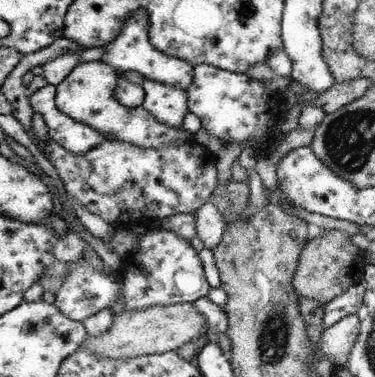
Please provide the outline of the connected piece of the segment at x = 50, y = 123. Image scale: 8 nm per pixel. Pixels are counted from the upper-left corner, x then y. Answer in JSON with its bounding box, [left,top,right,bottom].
[30,83,107,153]

